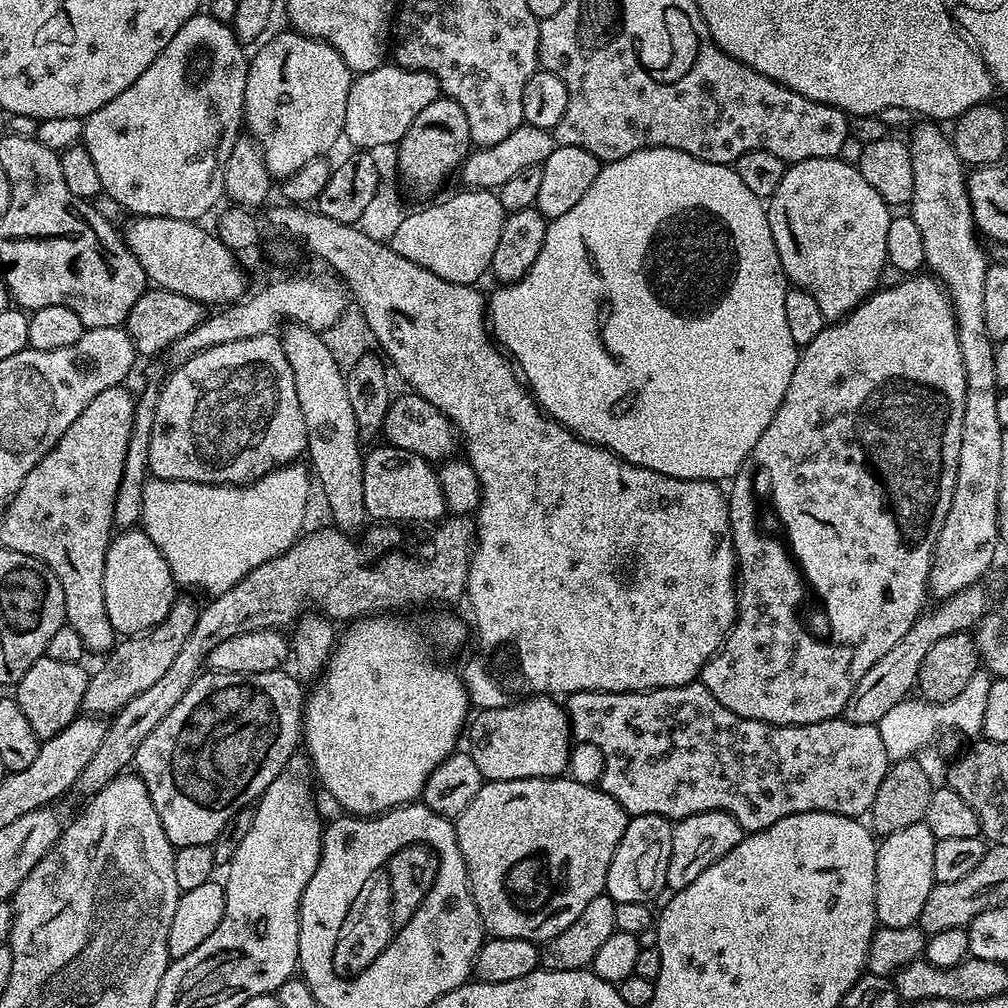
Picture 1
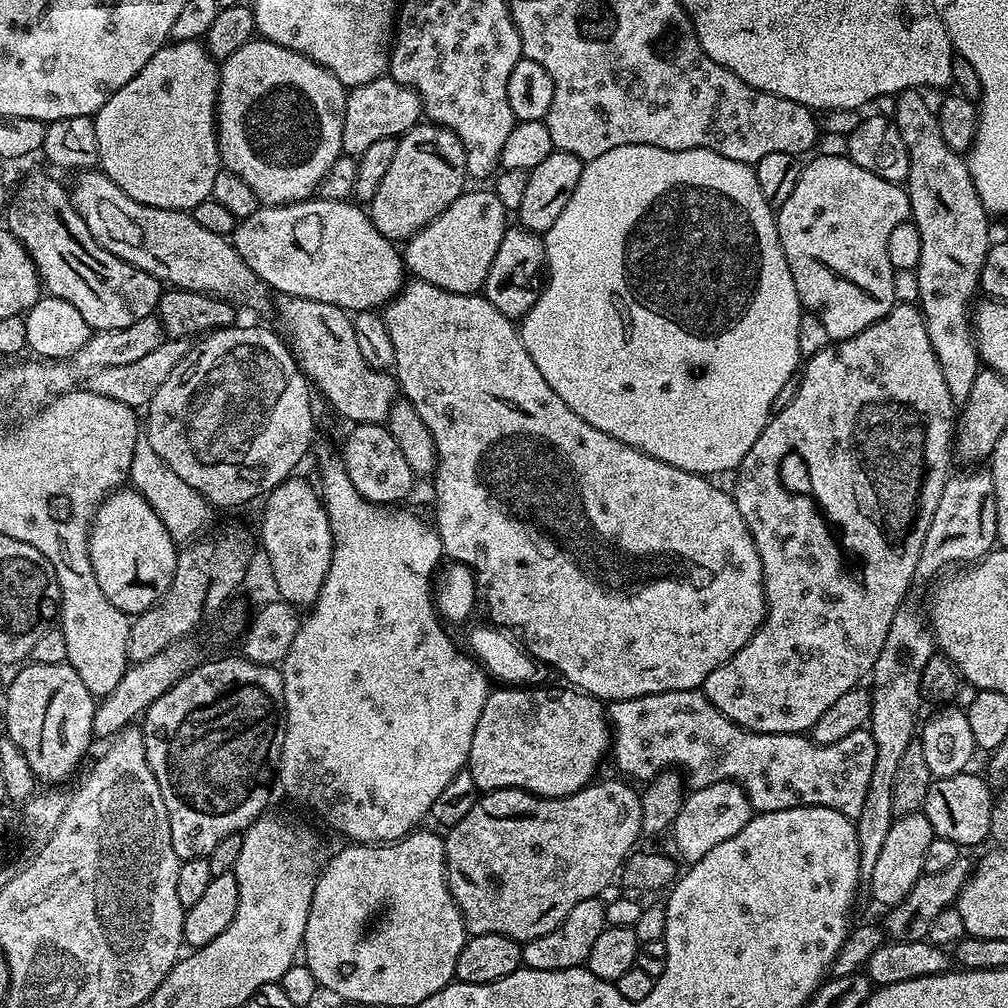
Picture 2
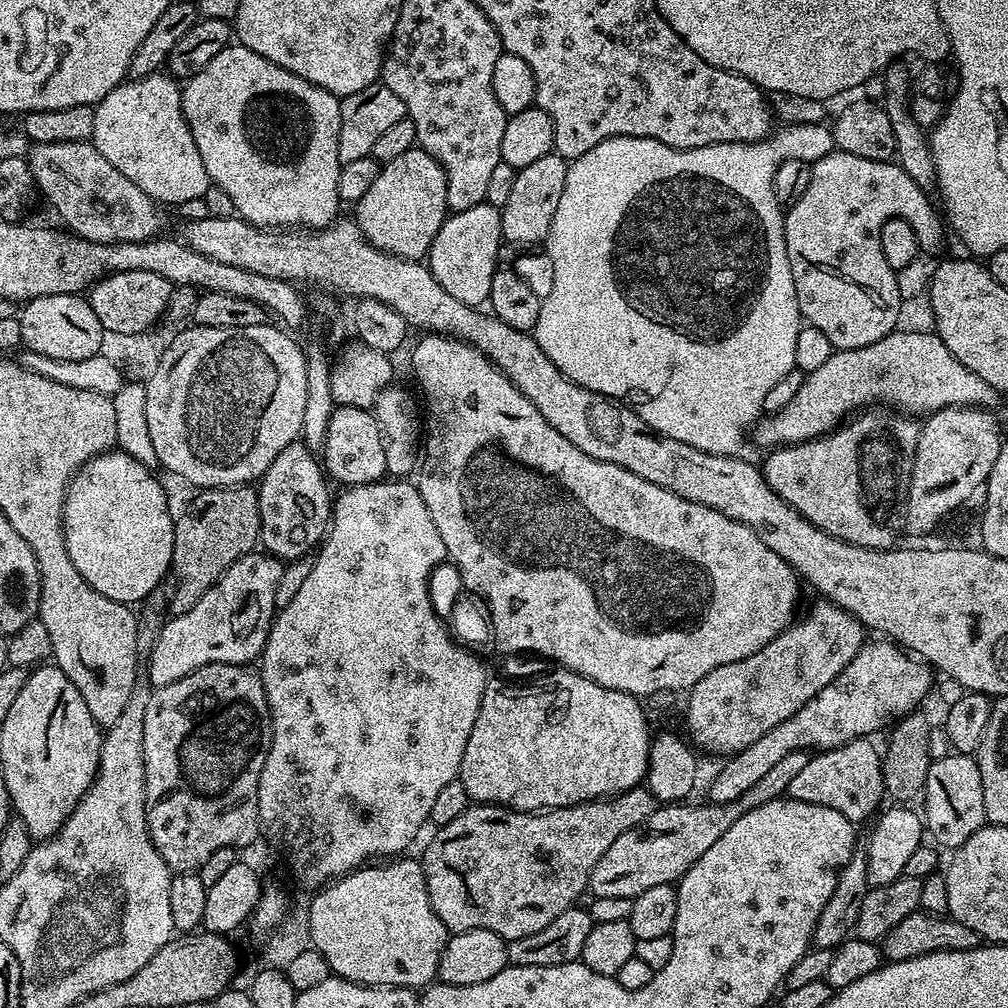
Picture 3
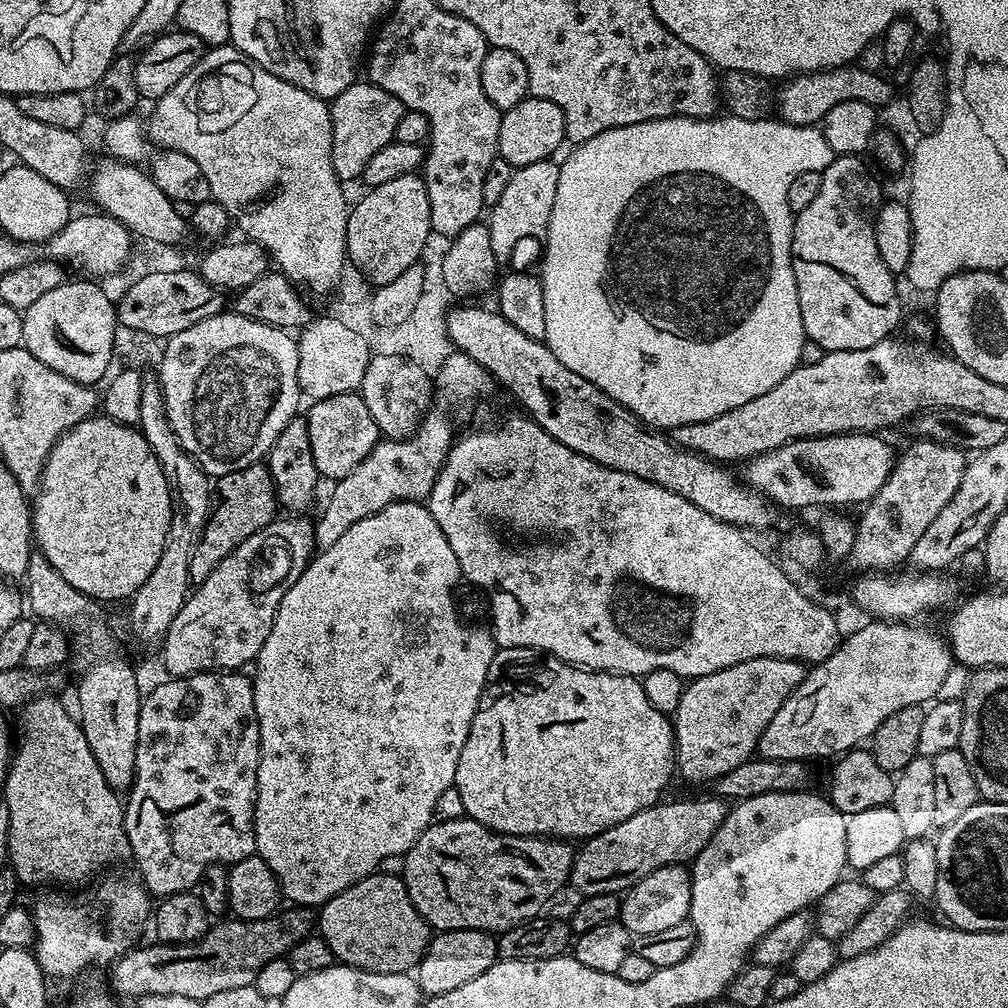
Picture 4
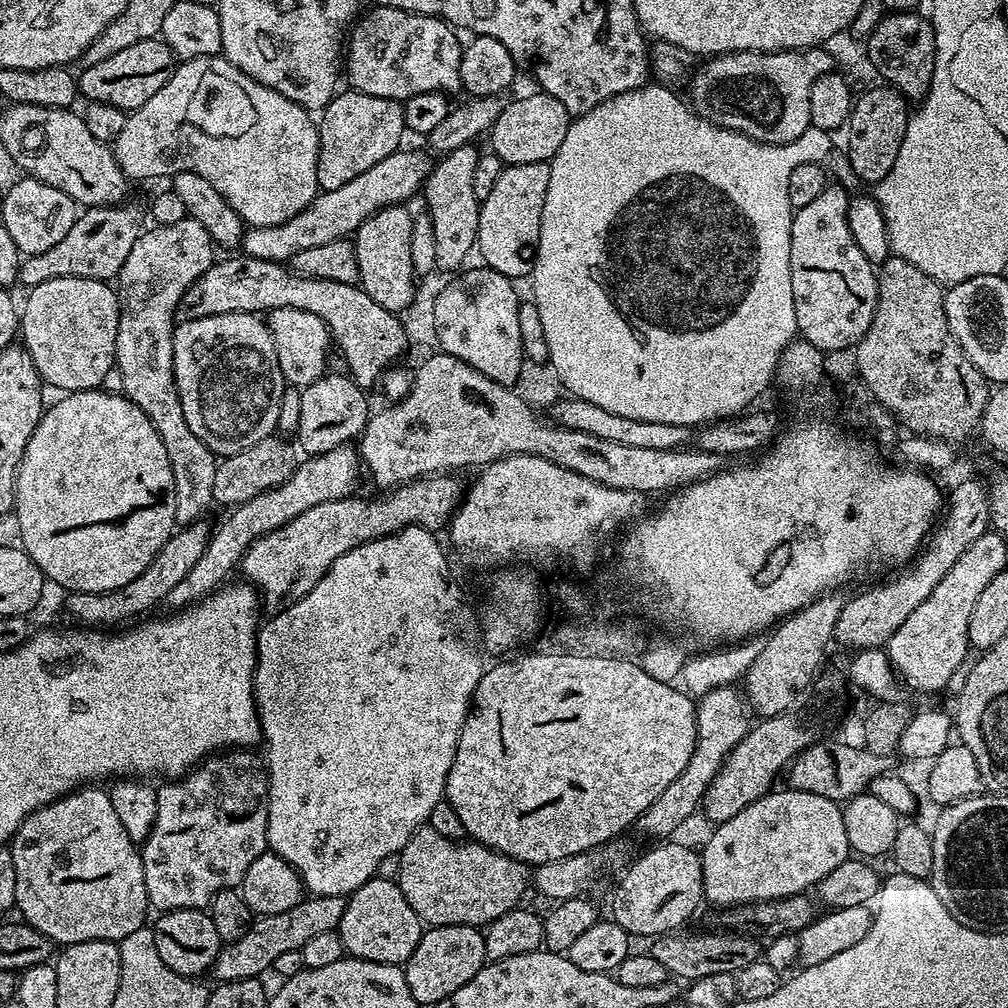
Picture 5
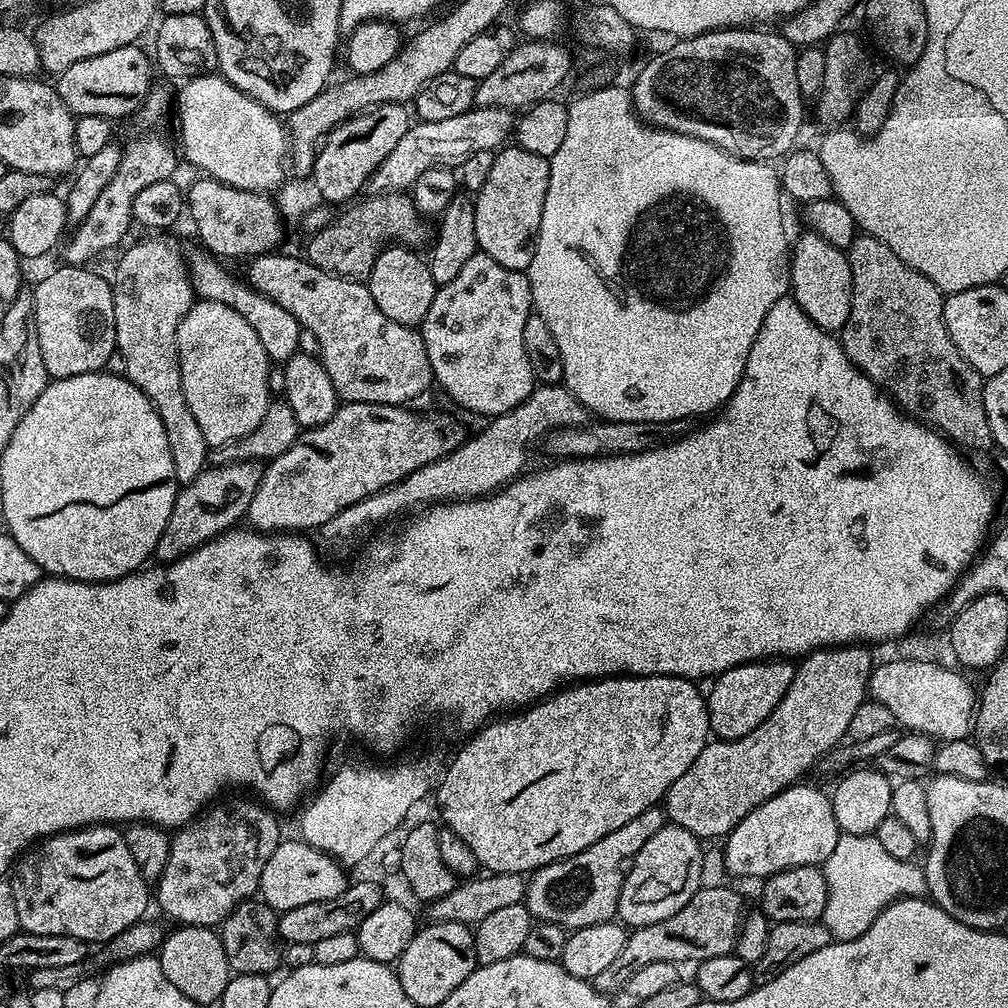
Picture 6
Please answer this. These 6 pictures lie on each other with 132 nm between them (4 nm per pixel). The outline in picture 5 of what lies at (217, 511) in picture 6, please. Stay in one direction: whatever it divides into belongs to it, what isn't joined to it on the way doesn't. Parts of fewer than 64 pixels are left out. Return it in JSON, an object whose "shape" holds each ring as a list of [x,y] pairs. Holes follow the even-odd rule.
{"shape":[[[201,518],[192,524],[177,527],[162,550],[154,554],[154,562],[150,562],[150,566],[146,566],[146,570],[138,574],[134,582],[126,582],[126,586],[118,586],[118,590],[109,592],[68,592],[64,600],[65,610],[76,619],[73,621],[87,622],[92,626],[112,626],[108,624],[120,624],[123,620],[135,621],[148,614],[143,612],[150,611],[155,604],[163,605],[166,594],[170,594],[170,590],[174,590],[174,586],[178,586],[178,582],[182,582],[186,574],[190,574],[191,568],[198,563],[198,558],[202,558],[210,535],[210,524],[208,528],[206,521],[207,519]]]}

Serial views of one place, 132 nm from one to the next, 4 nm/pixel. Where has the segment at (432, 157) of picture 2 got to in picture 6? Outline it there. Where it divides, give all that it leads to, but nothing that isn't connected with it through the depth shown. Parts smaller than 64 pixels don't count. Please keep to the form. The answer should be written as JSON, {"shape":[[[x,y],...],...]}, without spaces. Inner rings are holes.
{"shape":[[[403,246],[386,247],[378,254],[366,281],[374,302],[378,302],[378,310],[399,324],[420,325],[426,318],[426,310],[430,310],[430,302],[434,302],[438,285],[430,274],[427,259],[420,255],[419,251]]]}

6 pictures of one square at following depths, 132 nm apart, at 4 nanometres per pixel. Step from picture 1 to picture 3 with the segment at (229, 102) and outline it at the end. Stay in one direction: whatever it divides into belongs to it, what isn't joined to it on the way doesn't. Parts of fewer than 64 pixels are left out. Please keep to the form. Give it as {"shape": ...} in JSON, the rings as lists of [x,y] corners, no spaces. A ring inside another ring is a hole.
{"shape":[[[160,75],[136,78],[131,82],[120,83],[117,88],[110,90],[110,94],[106,94],[106,98],[102,98],[99,104],[95,105],[94,130],[90,140],[111,165],[116,166],[152,200],[161,205],[164,203],[178,206],[189,198],[207,196],[210,181],[206,166],[202,166],[202,154],[198,154],[194,138],[184,121],[184,114],[180,111],[181,85],[171,75]]]}

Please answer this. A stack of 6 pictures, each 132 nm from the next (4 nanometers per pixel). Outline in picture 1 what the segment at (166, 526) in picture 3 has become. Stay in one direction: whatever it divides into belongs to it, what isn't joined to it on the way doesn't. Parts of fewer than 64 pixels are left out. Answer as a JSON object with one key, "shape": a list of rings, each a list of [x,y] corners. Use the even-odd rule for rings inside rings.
{"shape":[[[133,526],[113,535],[106,554],[104,597],[110,626],[124,638],[157,628],[166,614],[170,614],[172,603],[178,598],[170,566],[166,566],[166,558],[162,558],[158,546],[154,546],[139,527]]]}

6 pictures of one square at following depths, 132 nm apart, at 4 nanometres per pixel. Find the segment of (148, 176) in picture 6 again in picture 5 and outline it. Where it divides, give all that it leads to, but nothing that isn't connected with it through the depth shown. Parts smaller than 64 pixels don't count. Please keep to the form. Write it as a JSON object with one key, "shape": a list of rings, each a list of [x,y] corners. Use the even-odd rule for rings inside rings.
{"shape":[[[121,202],[106,207],[87,207],[81,211],[68,234],[60,242],[20,261],[19,283],[25,289],[50,282],[50,278],[90,277],[105,282],[115,279],[143,231],[142,212],[138,205]]]}

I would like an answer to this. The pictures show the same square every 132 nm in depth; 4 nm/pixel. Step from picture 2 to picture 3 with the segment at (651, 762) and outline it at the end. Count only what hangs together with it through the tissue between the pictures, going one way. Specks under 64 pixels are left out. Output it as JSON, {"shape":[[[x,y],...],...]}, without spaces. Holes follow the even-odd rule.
{"shape":[[[871,739],[851,740],[837,748],[817,751],[809,755],[805,768],[790,782],[787,795],[798,802],[810,802],[814,806],[826,806],[830,810],[838,810],[838,814],[845,816],[847,820],[859,822],[867,816],[873,817],[881,807],[880,799],[885,799],[884,791],[884,765],[882,752],[879,747],[872,745]]]}

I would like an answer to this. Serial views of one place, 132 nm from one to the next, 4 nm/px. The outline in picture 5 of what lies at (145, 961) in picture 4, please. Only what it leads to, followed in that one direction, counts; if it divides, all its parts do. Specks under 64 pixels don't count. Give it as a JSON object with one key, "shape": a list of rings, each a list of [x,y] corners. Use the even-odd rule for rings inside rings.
{"shape":[[[309,895],[291,910],[282,910],[282,914],[270,914],[253,919],[250,930],[242,938],[225,943],[220,949],[214,965],[216,980],[254,980],[263,977],[263,972],[273,967],[282,954],[299,952],[317,934],[335,932],[342,922],[342,914],[348,905],[342,896]]]}

